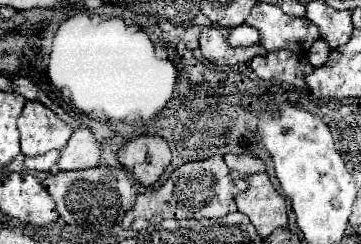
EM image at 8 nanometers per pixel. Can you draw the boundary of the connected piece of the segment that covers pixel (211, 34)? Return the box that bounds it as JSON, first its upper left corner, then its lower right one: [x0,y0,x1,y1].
[200,27,268,65]

